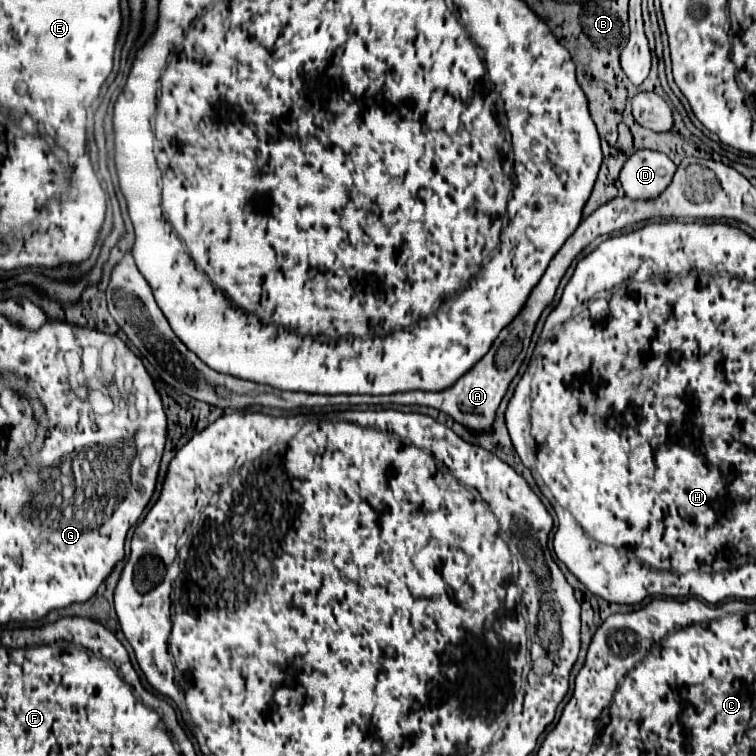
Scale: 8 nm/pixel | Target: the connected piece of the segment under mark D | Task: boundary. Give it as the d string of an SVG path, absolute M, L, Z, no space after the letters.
M639 149L623 165L619 179L627 197L653 199L671 183L675 169L665 153Z

